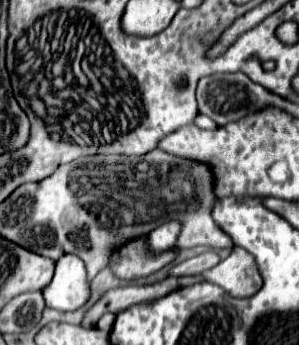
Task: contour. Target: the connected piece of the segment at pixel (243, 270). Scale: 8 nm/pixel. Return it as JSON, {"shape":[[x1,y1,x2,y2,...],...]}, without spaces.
{"shape":[[233,247,227,259,203,271,199,277,203,281,223,287,231,297,251,297,263,285,253,255,241,247]]}

